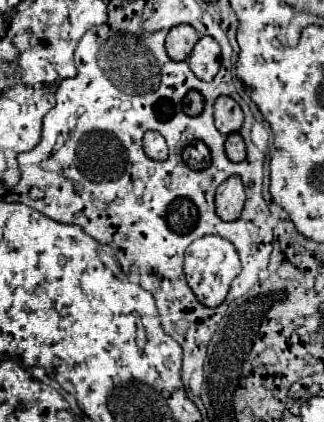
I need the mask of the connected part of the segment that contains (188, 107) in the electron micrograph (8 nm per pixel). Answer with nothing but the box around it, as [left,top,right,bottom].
[182,90,204,116]

